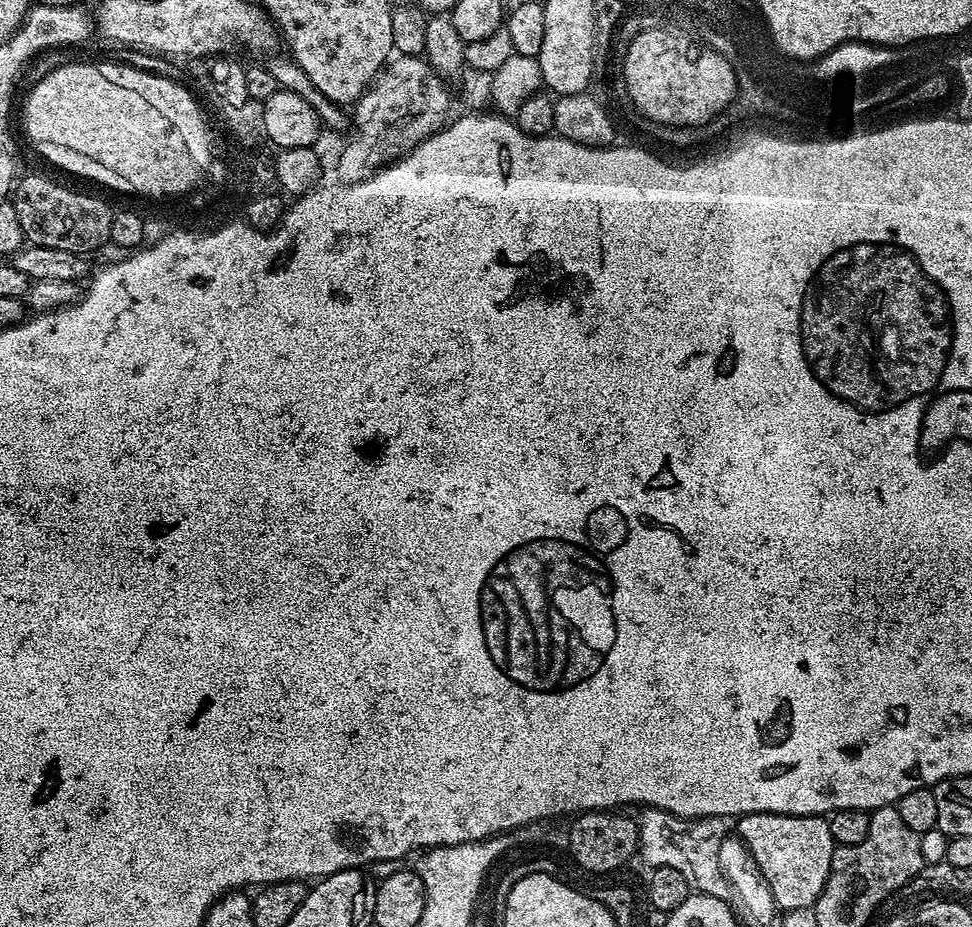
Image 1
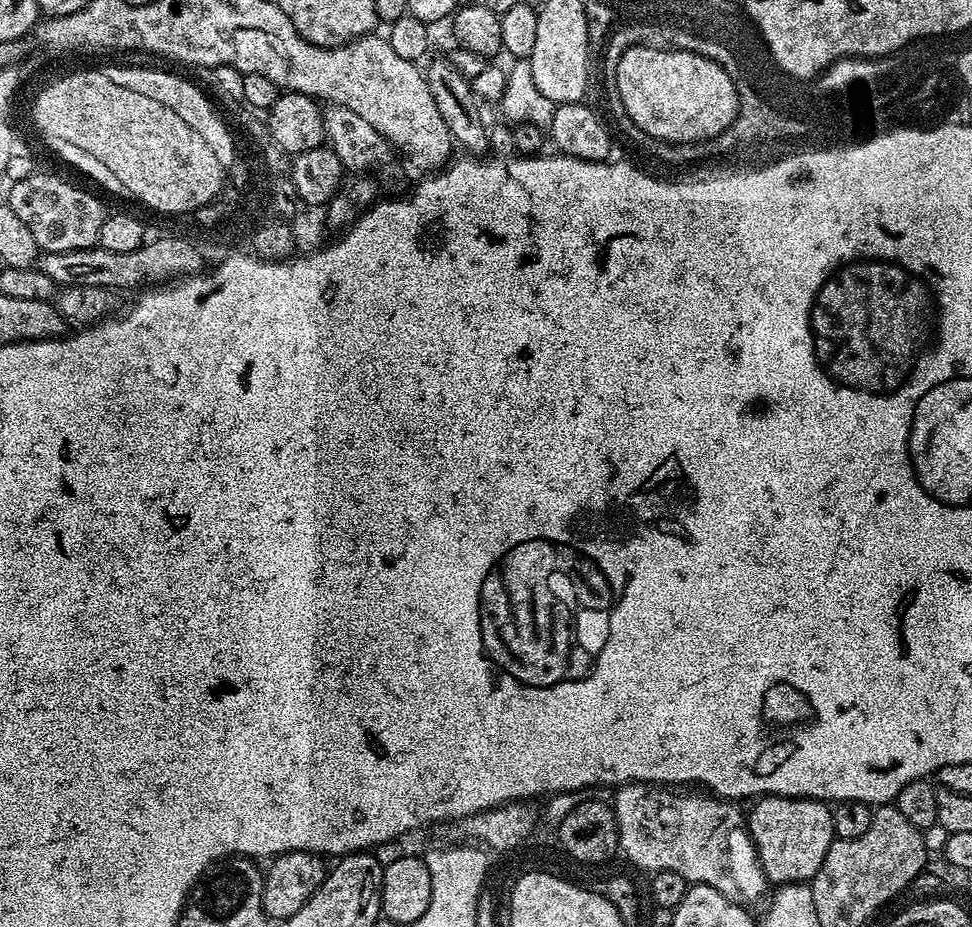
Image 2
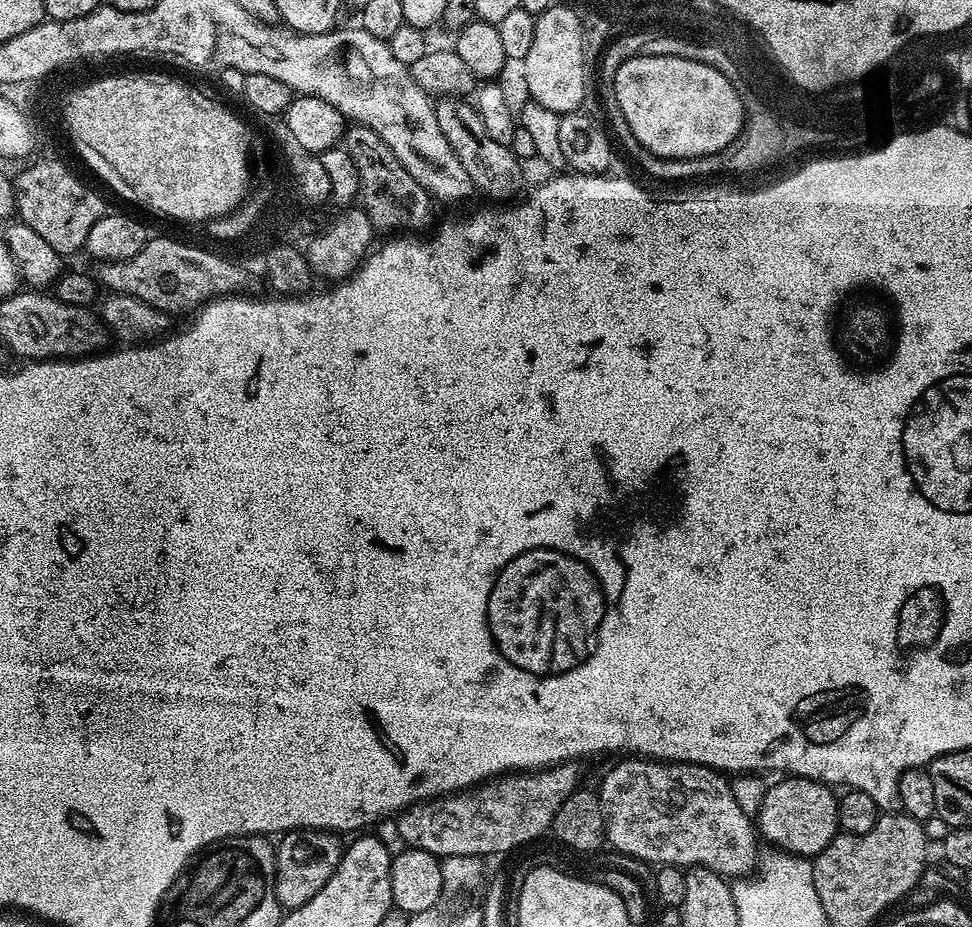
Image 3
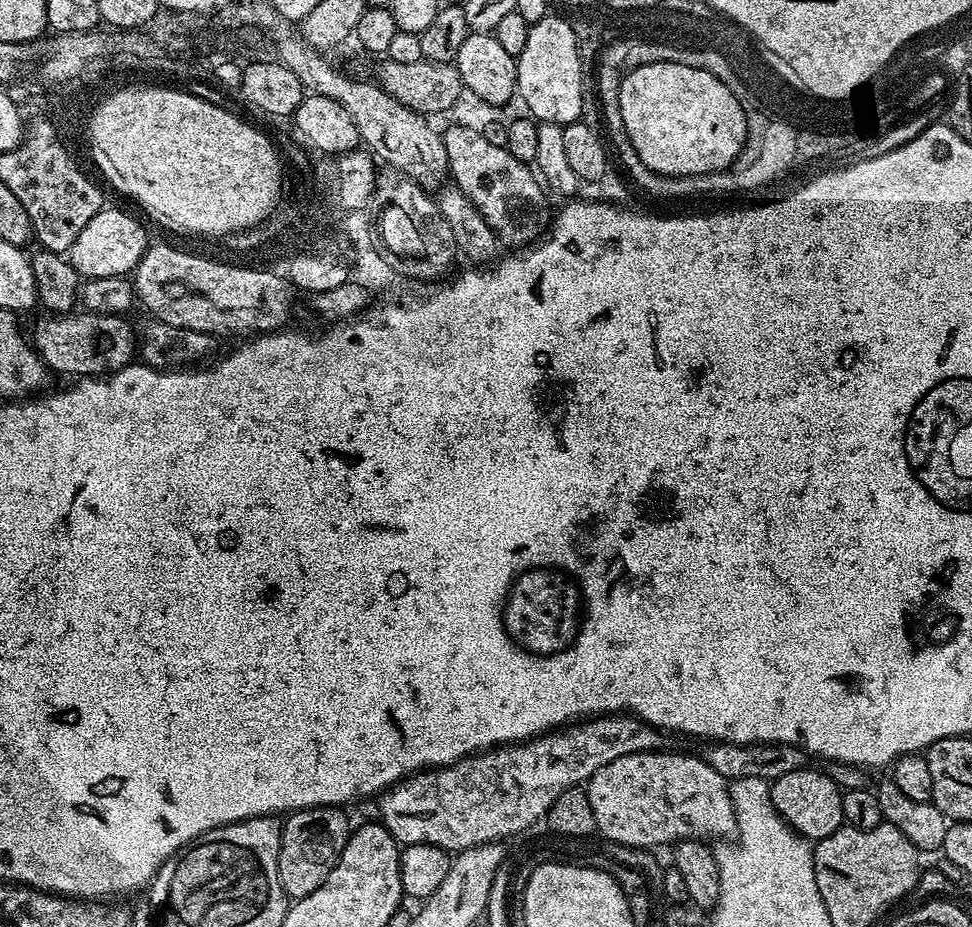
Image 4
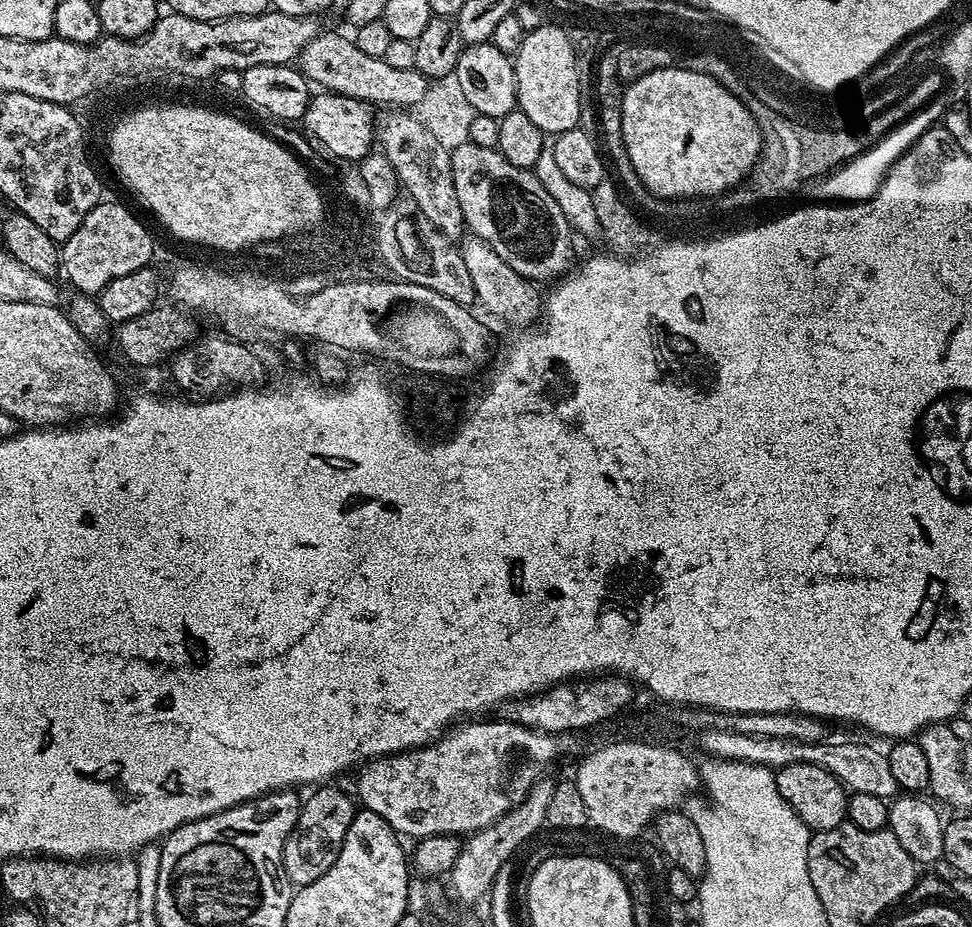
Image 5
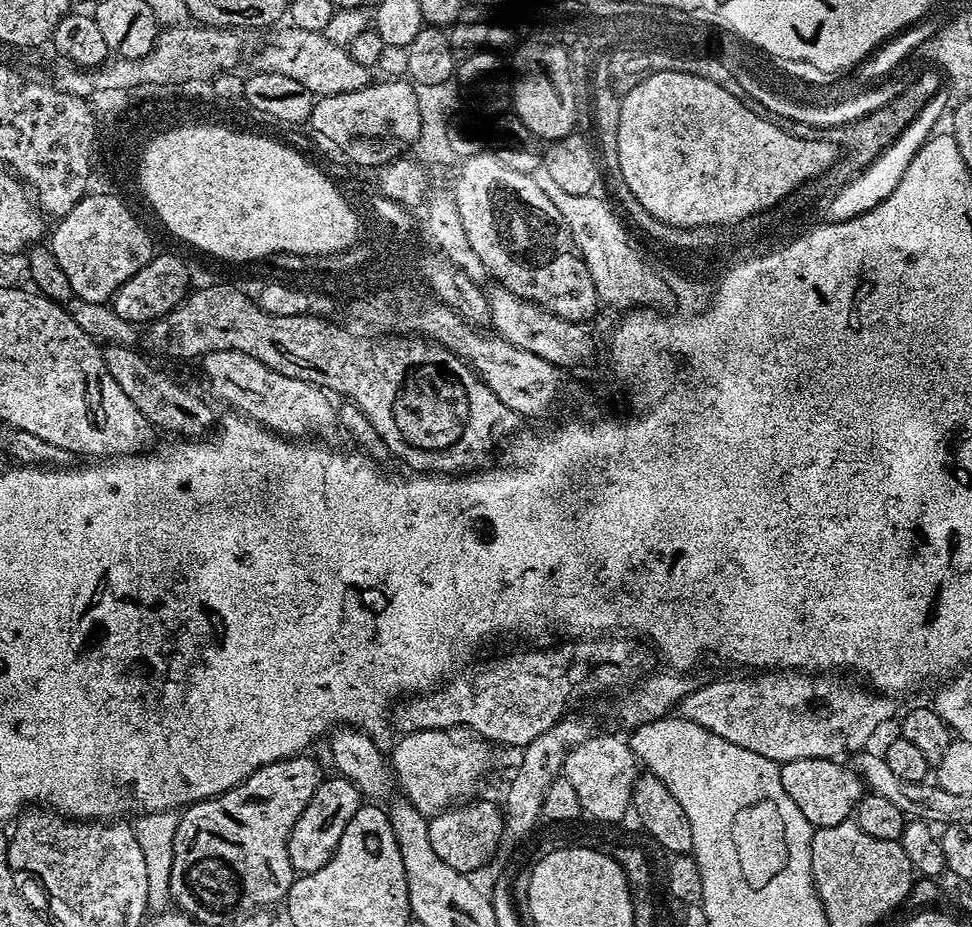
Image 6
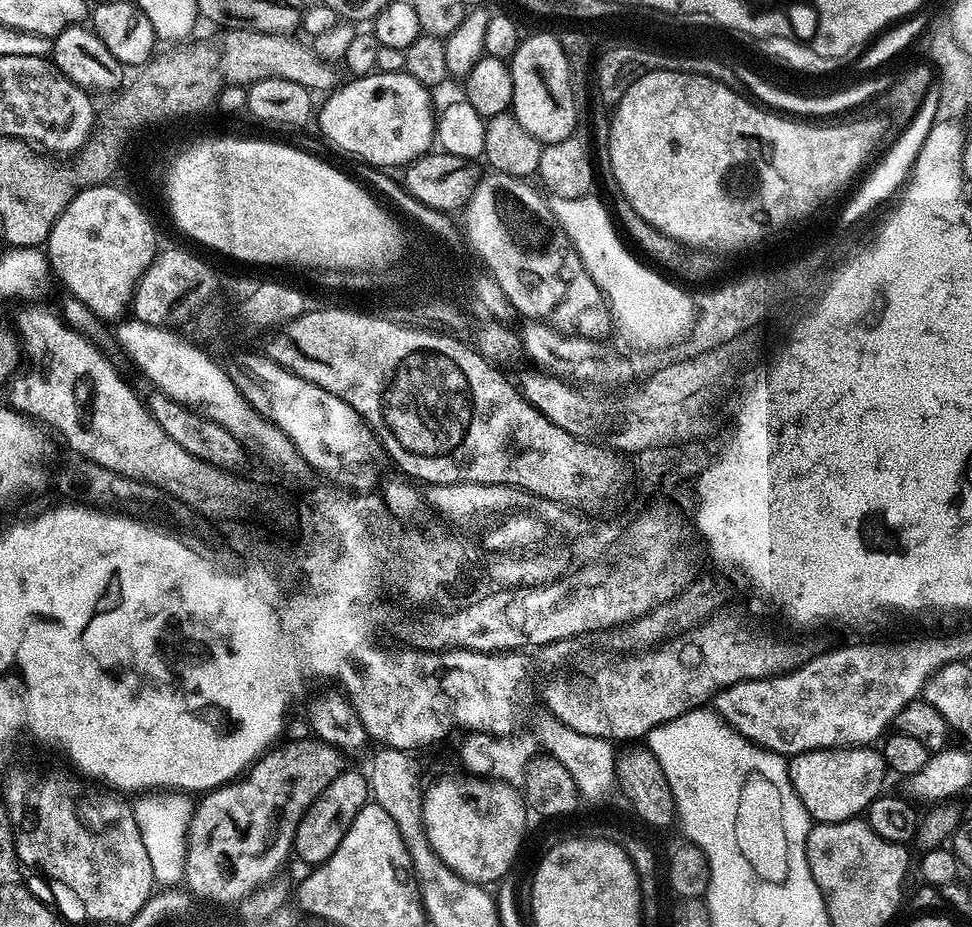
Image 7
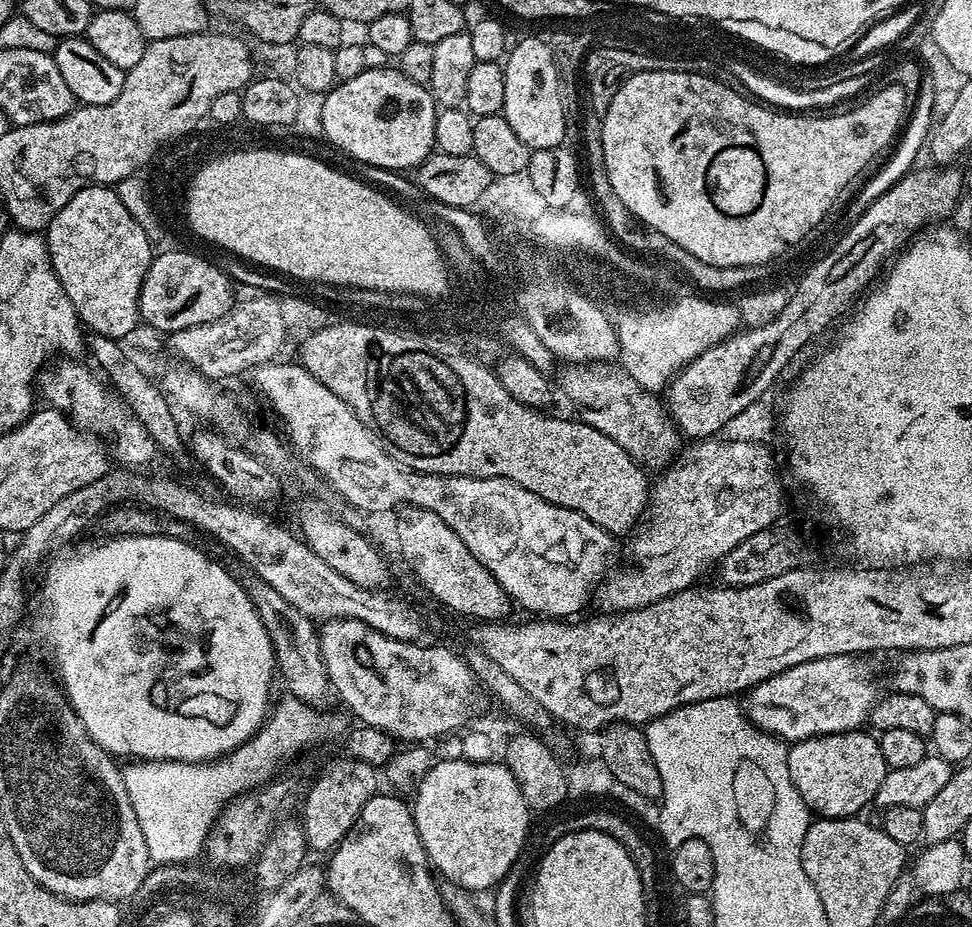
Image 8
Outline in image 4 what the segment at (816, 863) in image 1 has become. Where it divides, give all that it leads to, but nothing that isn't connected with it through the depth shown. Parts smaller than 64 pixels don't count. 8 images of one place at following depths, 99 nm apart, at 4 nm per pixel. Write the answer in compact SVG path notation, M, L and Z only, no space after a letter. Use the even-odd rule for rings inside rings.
M811 766L782 774L782 778L771 781L772 805L777 814L792 827L795 832L809 841L825 840L844 824L842 798L844 792L840 785L828 777L827 771L815 772Z

